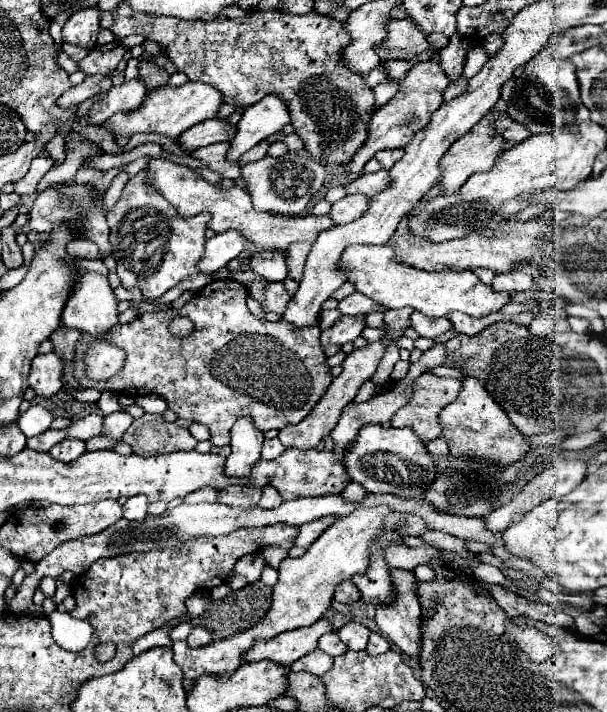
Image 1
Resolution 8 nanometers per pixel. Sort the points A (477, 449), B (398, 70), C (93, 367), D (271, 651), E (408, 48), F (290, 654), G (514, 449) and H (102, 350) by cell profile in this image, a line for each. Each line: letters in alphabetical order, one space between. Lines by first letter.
A G
B
C H
D F
E

